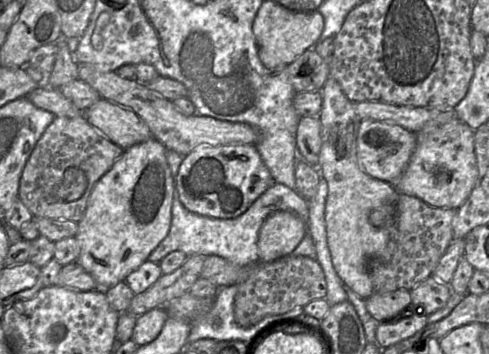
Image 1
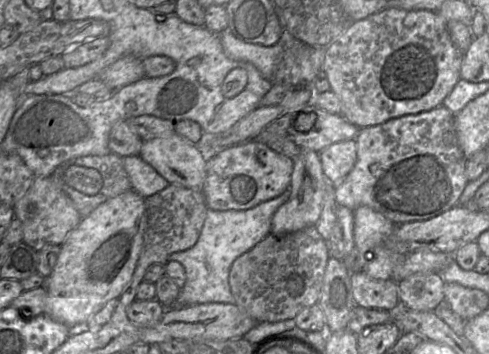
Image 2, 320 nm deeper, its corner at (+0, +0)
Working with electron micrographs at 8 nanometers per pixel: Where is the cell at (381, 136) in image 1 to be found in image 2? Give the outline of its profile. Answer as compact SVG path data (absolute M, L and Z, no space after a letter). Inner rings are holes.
M350 139L333 143L324 148L319 155L326 179L335 185L348 175L356 163L356 140Z

